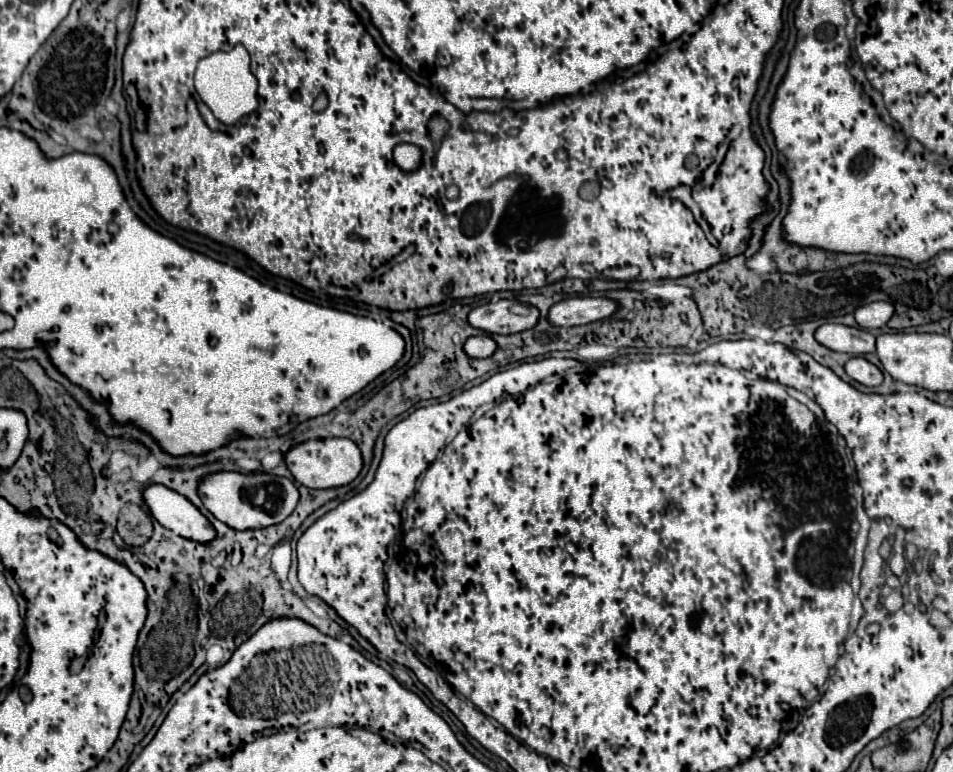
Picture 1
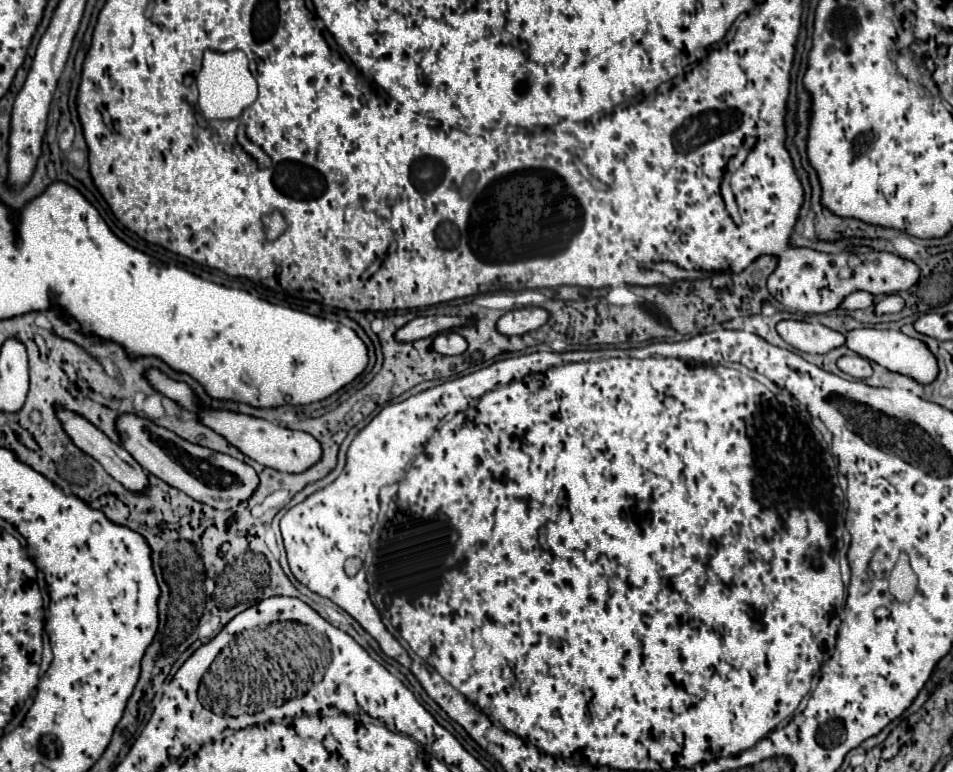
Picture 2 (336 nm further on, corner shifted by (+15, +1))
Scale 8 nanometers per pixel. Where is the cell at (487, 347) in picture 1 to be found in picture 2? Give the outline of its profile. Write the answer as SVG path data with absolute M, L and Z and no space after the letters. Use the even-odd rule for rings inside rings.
M444 331L434 339L434 349L440 355L460 355L466 351L466 347L468 347L466 339L456 331Z

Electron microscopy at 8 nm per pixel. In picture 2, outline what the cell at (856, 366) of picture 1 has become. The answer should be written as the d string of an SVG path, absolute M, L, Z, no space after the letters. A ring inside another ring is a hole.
M850 355L850 357L840 357L838 359L838 369L848 373L850 377L856 379L868 379L872 375L872 367L870 361L860 357L860 355Z

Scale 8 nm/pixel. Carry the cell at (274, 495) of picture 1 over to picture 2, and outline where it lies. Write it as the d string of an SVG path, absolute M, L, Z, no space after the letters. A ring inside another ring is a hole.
M122 415L116 421L116 431L120 435L122 447L152 475L168 483L170 487L180 489L182 493L188 493L188 497L210 505L214 509L232 509L242 501L248 501L252 493L258 489L260 479L256 471L224 453L204 449L200 445L194 445L176 433L154 425L152 421L136 415Z

